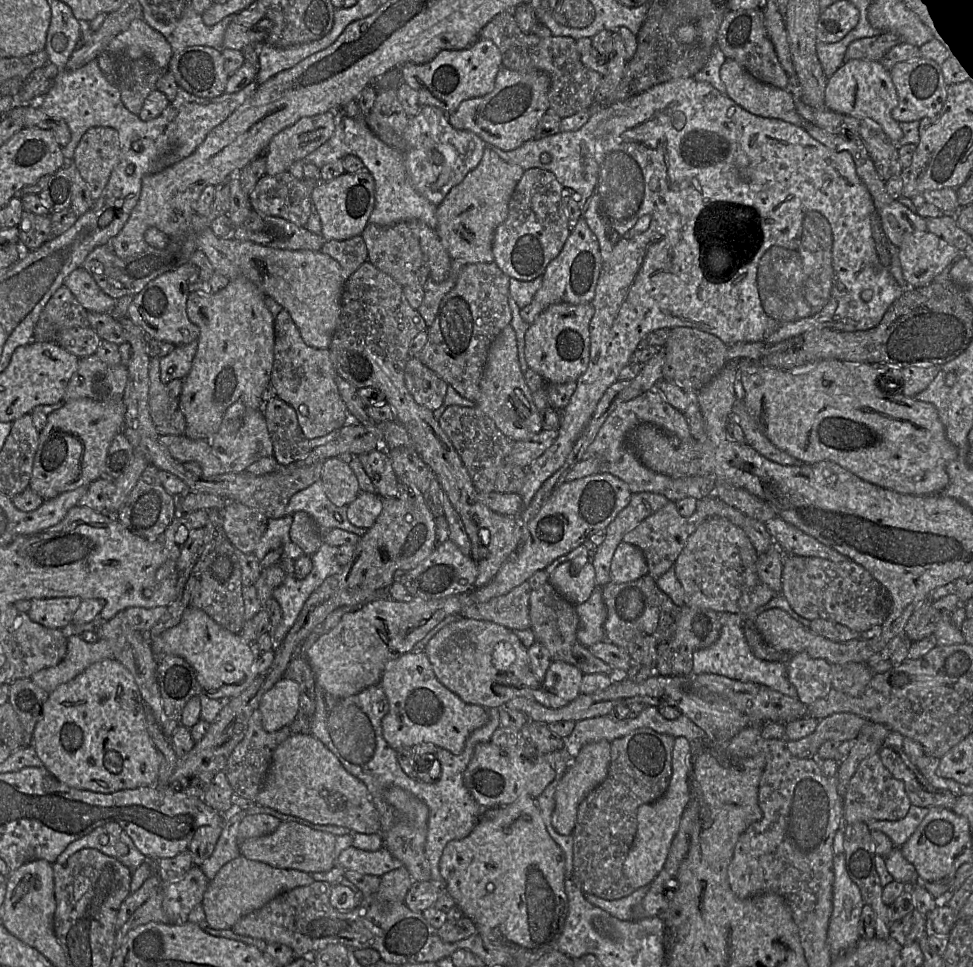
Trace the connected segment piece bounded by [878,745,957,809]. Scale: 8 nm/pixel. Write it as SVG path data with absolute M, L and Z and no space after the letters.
M883 745L878 755L893 777L903 783L913 806L951 809L955 805L957 797L931 786L902 749Z

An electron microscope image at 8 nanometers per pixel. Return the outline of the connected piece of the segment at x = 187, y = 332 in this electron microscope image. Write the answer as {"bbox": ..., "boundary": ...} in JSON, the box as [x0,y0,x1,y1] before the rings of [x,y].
{"bbox":[128,262,200,346],"boundary":[[[188,262],[151,280],[136,296],[128,308],[128,317],[139,326],[148,339],[169,342],[181,346],[198,340],[200,330],[190,321],[186,311],[189,295],[188,278],[194,268]]]}

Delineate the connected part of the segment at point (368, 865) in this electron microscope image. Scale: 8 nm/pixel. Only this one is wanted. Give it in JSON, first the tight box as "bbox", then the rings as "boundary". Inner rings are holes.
{"bbox":[337,845,403,877],"boundary":[[[352,845],[340,853],[337,862],[346,870],[378,877],[403,865],[385,846],[370,852]]]}

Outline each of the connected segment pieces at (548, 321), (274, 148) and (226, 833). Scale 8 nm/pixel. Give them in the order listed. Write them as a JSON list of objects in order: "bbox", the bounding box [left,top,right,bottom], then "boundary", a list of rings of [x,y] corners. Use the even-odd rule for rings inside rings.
[{"bbox":[524,303,594,384],"boundary":[[[557,303],[548,306],[529,324],[525,333],[524,354],[528,367],[540,374],[546,383],[561,384],[576,381],[587,369],[590,355],[589,323],[594,314],[592,304]]]},{"bbox":[265,111,335,176],"boundary":[[[327,111],[314,116],[302,117],[293,125],[275,134],[265,151],[266,175],[273,176],[287,171],[295,161],[305,158],[326,142],[335,131],[334,112]]]},{"bbox":[199,805,279,881],"boundary":[[[258,805],[251,809],[235,809],[230,814],[223,814],[224,827],[215,850],[211,857],[199,866],[209,881],[215,878],[224,865],[240,856],[238,829],[241,821],[248,815],[266,813],[275,816],[275,812],[279,813],[272,808]]]}]

